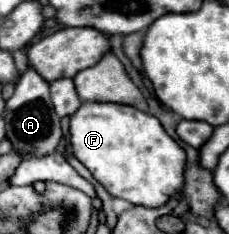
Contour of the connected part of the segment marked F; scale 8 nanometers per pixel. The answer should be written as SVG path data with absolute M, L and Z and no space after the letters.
M99 101L81 103L81 107L69 119L69 141L71 141L71 153L91 171L91 175L109 191L111 197L125 199L133 205L159 207L167 203L171 193L183 187L185 151L165 133L157 117L143 113L131 105L99 103Z

